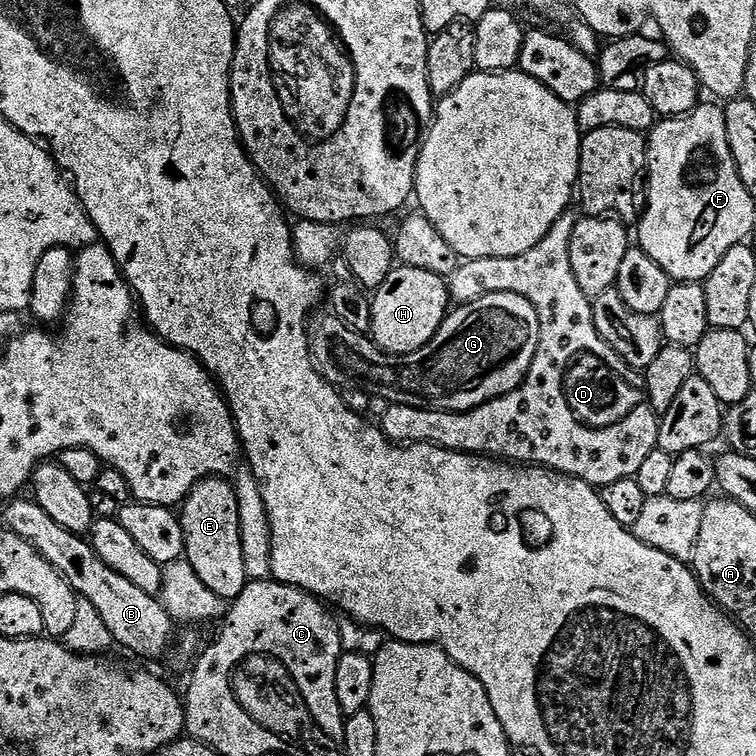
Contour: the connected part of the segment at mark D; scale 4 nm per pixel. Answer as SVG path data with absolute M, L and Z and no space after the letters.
M572 210L563 212L558 218L558 222L554 222L554 226L550 226L550 234L546 234L546 238L542 238L542 242L538 242L538 246L534 246L534 250L526 250L526 254L518 254L514 258L464 260L460 269L453 276L447 277L449 297L475 298L486 292L519 292L522 298L526 298L526 302L530 302L530 306L534 306L540 323L540 337L538 338L536 357L524 381L510 394L500 396L497 400L491 400L477 408L471 408L468 412L433 412L431 408L388 404L385 407L384 417L378 420L378 427L389 440L393 440L396 444L436 444L440 448L448 448L452 452L470 452L478 456L490 456L505 462L515 462L521 466L551 468L554 472L578 478L597 490L606 487L610 482L633 479L638 474L638 469L642 467L642 461L657 448L658 430L660 429L658 413L648 405L642 395L644 392L643 375L637 369L631 368L626 362L622 362L622 358L618 358L618 354L614 354L614 350L610 350L610 346L606 346L606 342L602 342L602 334L598 334L598 330L594 326L592 300L584 293L582 286L578 286L578 278L574 278L574 266L570 266L570 242L578 219L577 213L574 214L574 212Z

